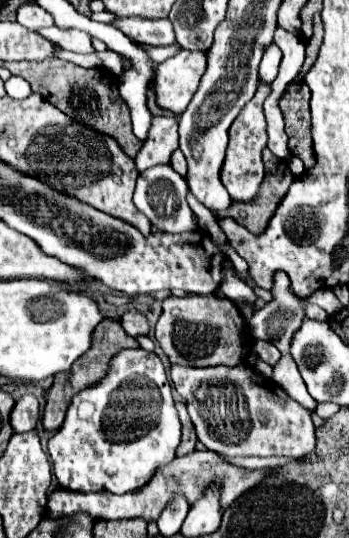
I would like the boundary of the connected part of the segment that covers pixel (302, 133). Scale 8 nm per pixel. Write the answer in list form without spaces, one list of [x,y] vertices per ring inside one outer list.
[[[303,81],[291,83],[281,99],[281,109],[285,115],[285,129],[289,135],[289,149],[293,155],[301,157],[305,167],[315,165],[313,139],[311,139],[311,115],[309,115],[309,89]]]

